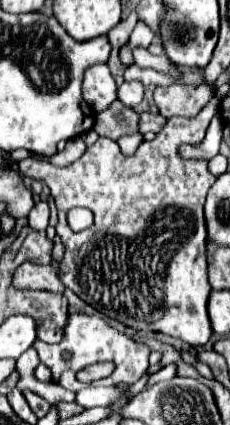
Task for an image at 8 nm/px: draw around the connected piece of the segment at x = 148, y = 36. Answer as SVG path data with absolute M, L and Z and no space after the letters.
M137 22L135 30L131 32L131 38L129 38L129 48L149 48L151 42L153 42L153 36L151 30L147 30L147 26L143 26L141 22Z

